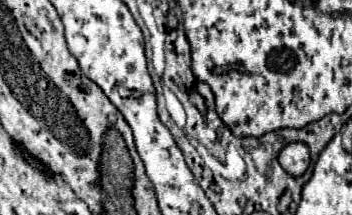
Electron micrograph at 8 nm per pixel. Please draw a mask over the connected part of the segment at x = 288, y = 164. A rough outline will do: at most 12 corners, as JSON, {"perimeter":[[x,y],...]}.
{"perimeter":[[291,142],[279,152],[279,164],[291,176],[309,166],[309,148]]}

